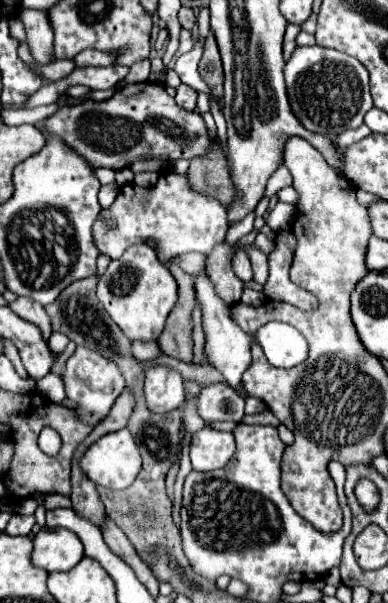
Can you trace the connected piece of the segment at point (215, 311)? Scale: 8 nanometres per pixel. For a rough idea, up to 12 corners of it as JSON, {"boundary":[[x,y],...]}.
{"boundary":[[206,272],[196,296],[204,356],[238,390],[250,338],[230,316]]}

